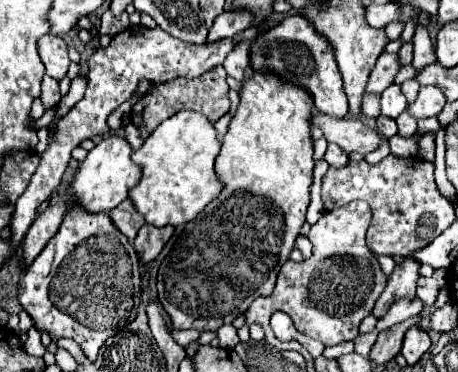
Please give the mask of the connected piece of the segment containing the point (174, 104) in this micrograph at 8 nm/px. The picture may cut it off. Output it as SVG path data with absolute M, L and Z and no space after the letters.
M223 65L207 71L205 75L197 77L197 79L173 79L169 83L159 83L155 85L155 93L145 95L141 101L137 101L137 105L131 109L131 123L135 127L139 127L141 137L145 139L159 123L163 123L167 117L175 115L181 109L193 109L197 113L203 113L209 121L217 121L219 117L223 117L229 111L229 97L227 97L227 83L225 83L225 69Z

